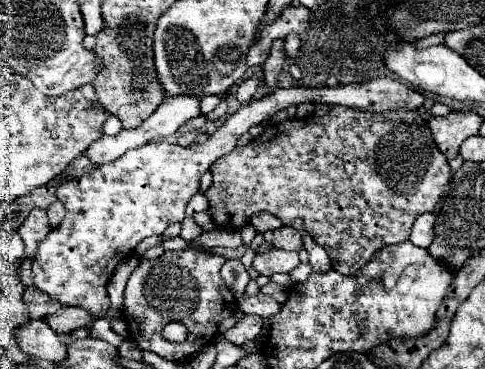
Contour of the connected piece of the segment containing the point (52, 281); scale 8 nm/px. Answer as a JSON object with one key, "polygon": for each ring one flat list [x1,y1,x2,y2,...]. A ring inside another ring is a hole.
{"polygon":[[372,79,368,83,336,85,336,87,288,87,276,89,262,99,254,99,226,119,204,143,194,147,170,145,164,141,152,141,144,147,124,153,114,163,90,171,80,179,64,181,56,189,58,201,66,209,62,223,52,229,40,243,32,263,36,289,48,293,64,307,82,307,94,319,106,317,110,311,110,299,106,293,108,279,118,263,130,257,136,245,148,235,162,235,170,223,180,223,186,215,186,203,198,193,200,177,210,165,230,153,236,147,240,135,252,125,260,125,274,113,288,105,300,105,306,101,360,107,364,111,388,111,388,109,420,109,424,95,394,79]]}

